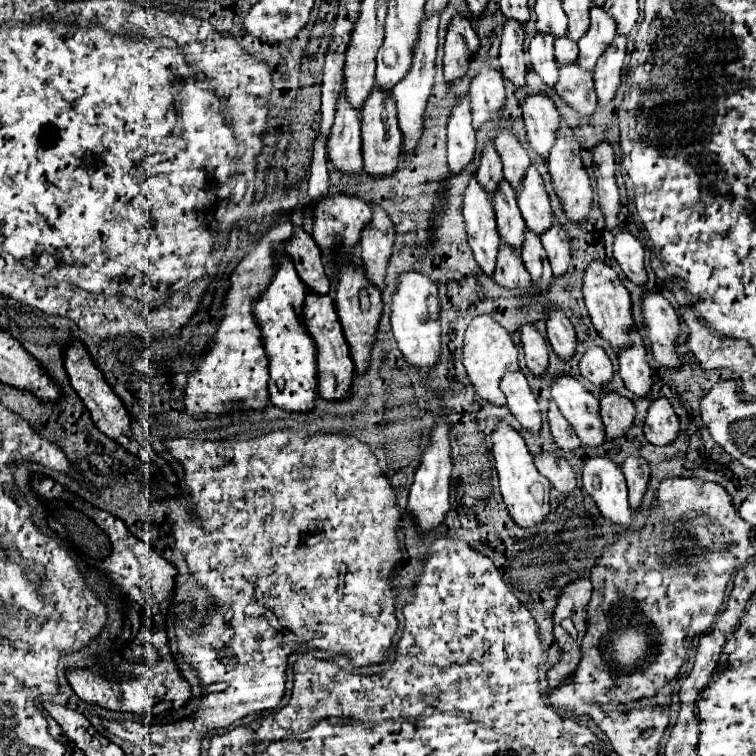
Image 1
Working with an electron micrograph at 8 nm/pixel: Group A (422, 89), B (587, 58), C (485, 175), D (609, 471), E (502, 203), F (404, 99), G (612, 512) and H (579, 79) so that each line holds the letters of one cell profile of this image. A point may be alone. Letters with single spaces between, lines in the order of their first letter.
A F
B
C
D G
E
H

